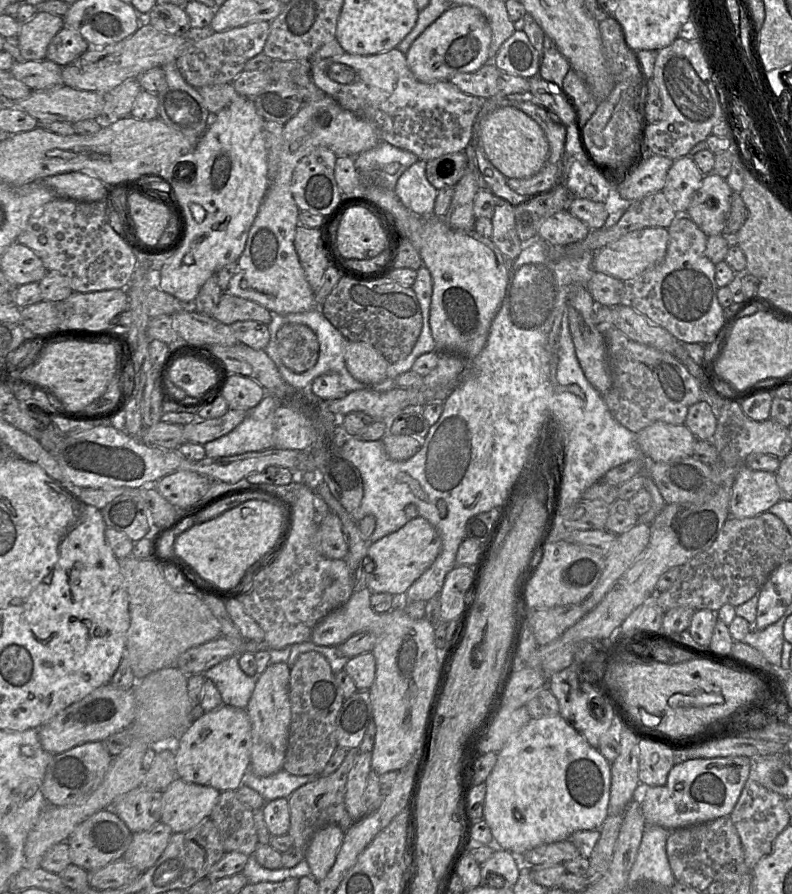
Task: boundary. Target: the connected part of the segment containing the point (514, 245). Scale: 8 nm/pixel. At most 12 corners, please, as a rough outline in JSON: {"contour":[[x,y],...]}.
{"contour":[[499,200],[491,237],[512,261],[524,246],[517,236],[514,208]]}

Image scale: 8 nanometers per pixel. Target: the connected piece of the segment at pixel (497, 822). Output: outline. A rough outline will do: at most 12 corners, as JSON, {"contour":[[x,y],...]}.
{"contour":[[560,715],[497,753],[483,820],[519,857],[608,816],[611,764]]}

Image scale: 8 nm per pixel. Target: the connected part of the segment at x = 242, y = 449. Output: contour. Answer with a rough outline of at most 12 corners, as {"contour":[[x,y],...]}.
{"contour":[[267,394],[230,433],[204,445],[206,457],[274,448]]}

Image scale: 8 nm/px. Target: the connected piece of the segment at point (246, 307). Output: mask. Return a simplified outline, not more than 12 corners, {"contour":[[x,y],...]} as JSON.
{"contour":[[223,293],[212,317],[268,325],[272,313],[256,302]]}

